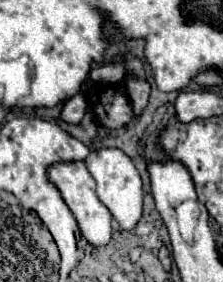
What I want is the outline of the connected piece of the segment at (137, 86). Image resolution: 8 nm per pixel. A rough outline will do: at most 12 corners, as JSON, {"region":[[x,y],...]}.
{"region":[[145,79],[121,81],[135,115],[141,115],[151,85]]}

